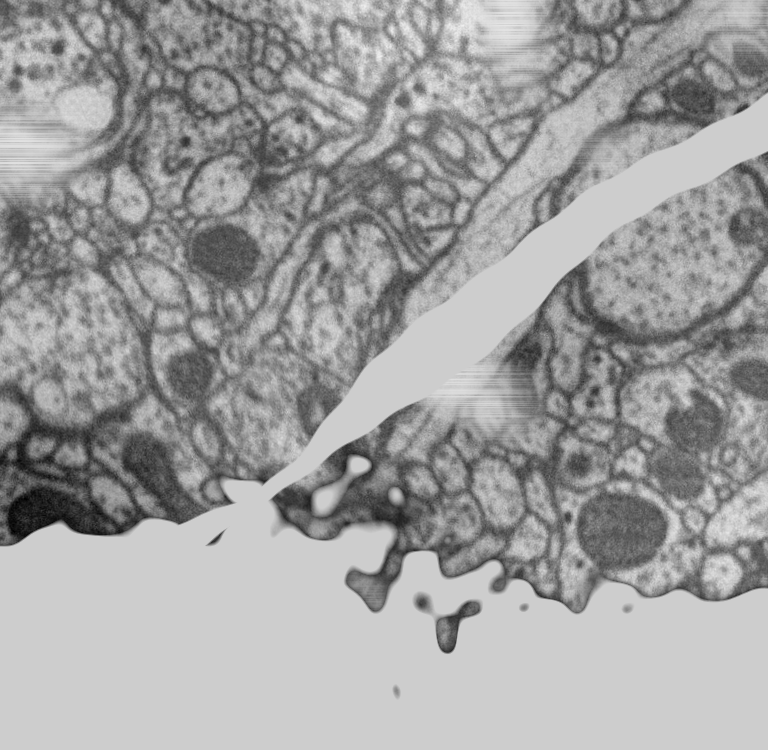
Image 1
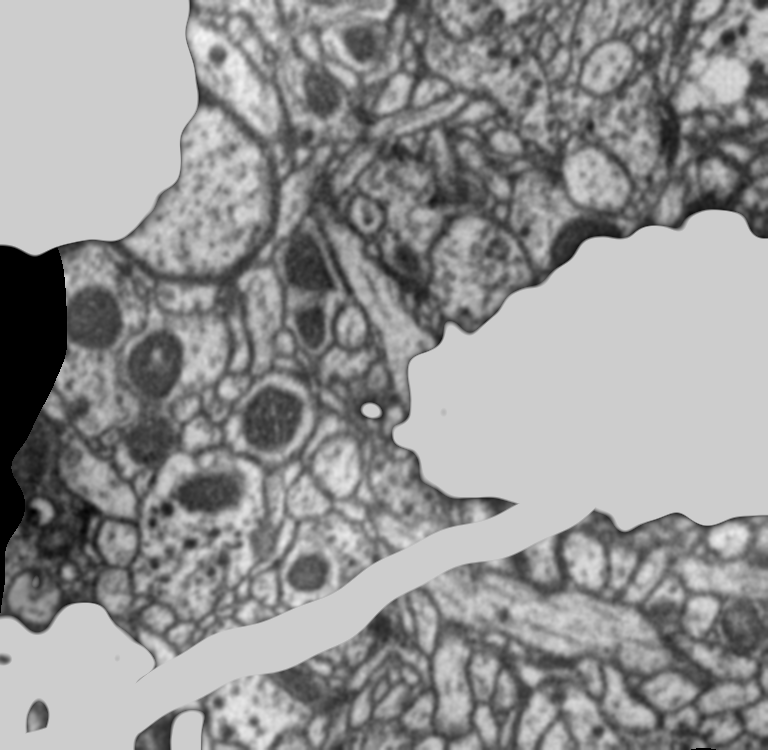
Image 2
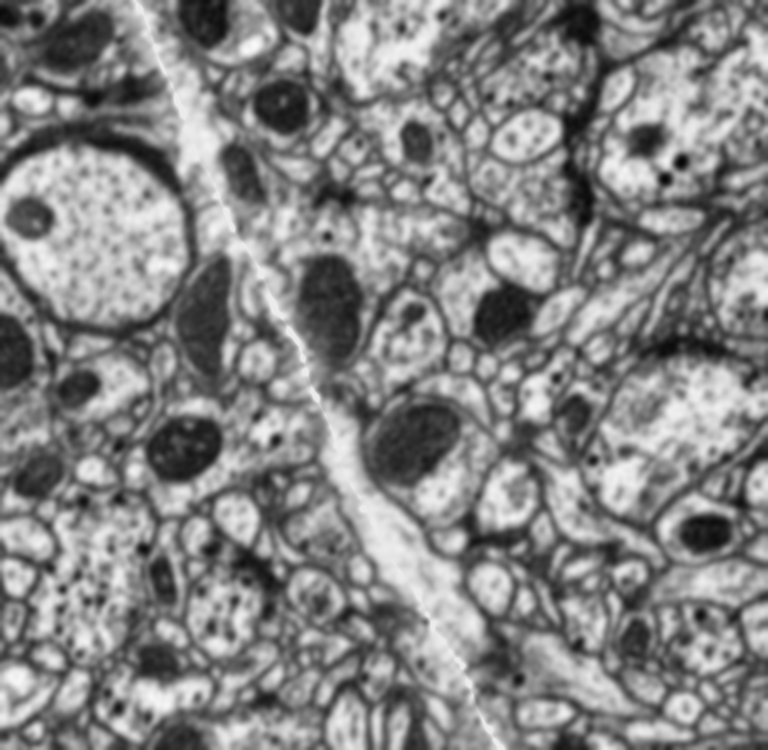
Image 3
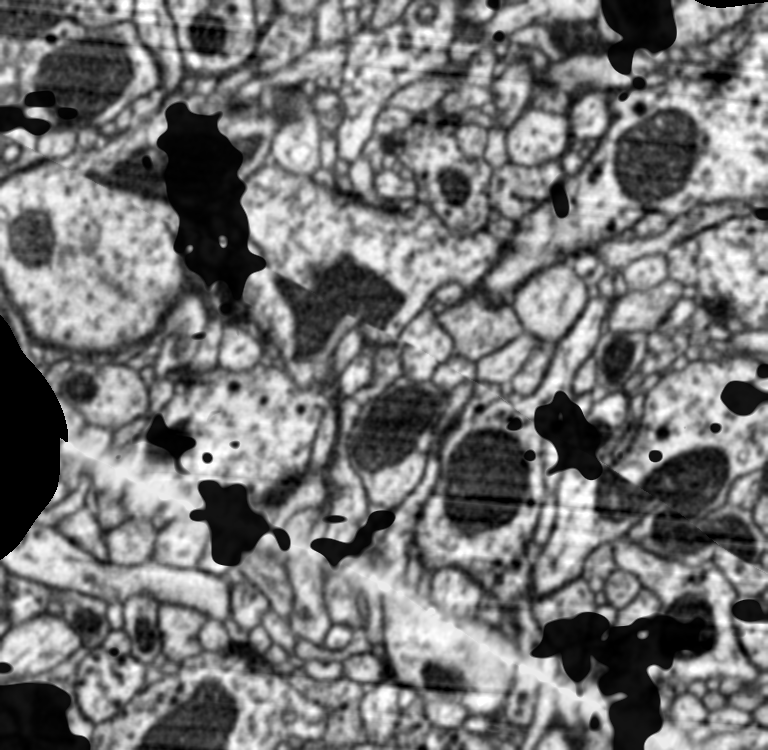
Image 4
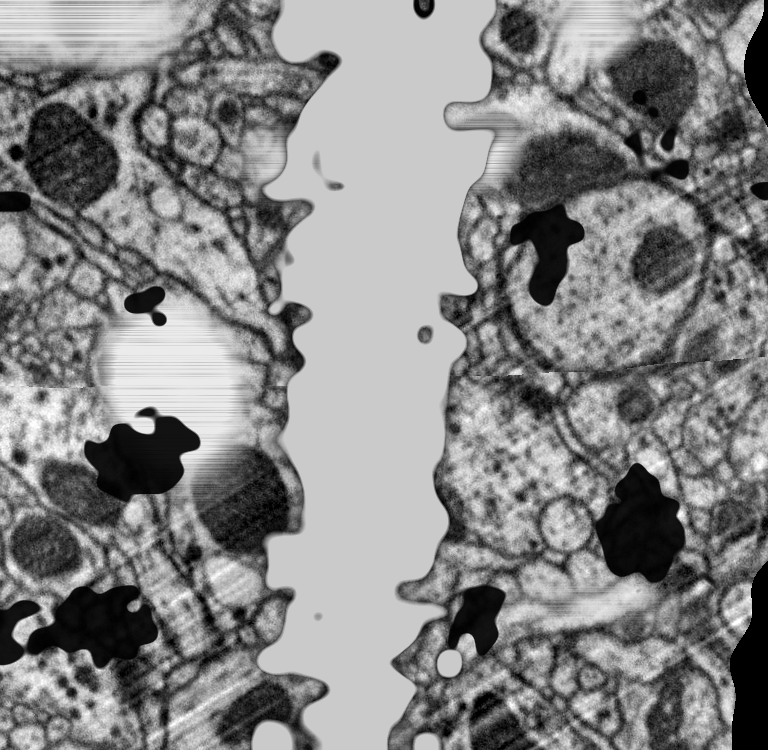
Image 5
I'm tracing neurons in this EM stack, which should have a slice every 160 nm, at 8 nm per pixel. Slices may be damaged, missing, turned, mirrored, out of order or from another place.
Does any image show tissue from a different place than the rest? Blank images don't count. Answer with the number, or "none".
none

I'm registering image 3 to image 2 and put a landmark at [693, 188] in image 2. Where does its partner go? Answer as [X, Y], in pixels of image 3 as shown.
[621, 258]

